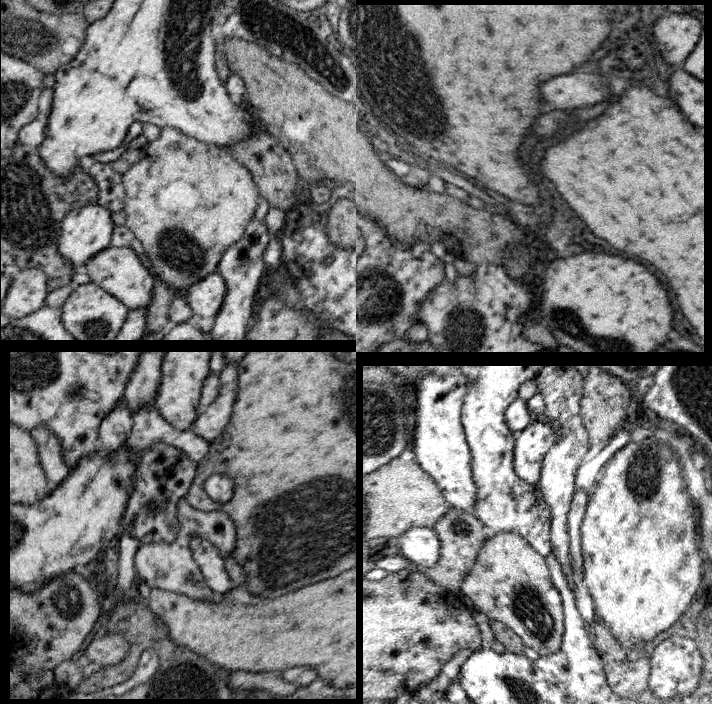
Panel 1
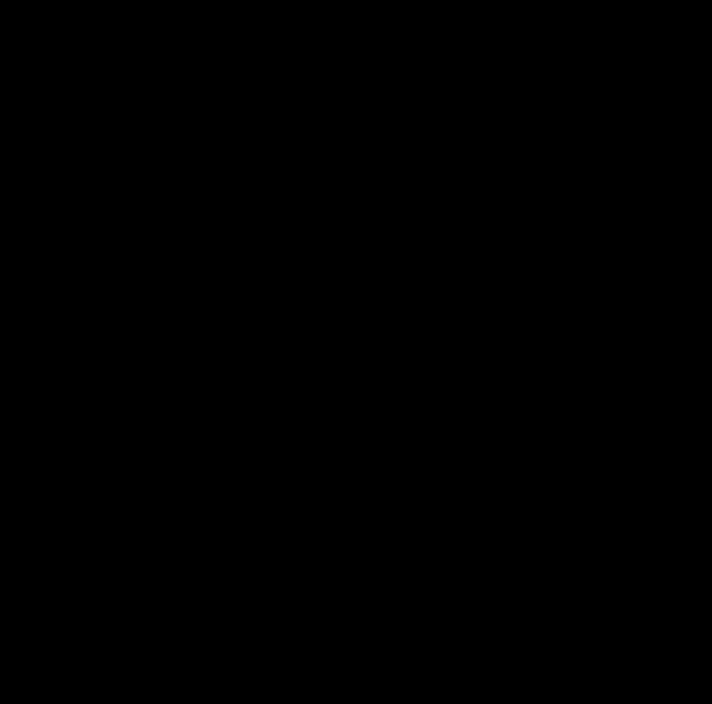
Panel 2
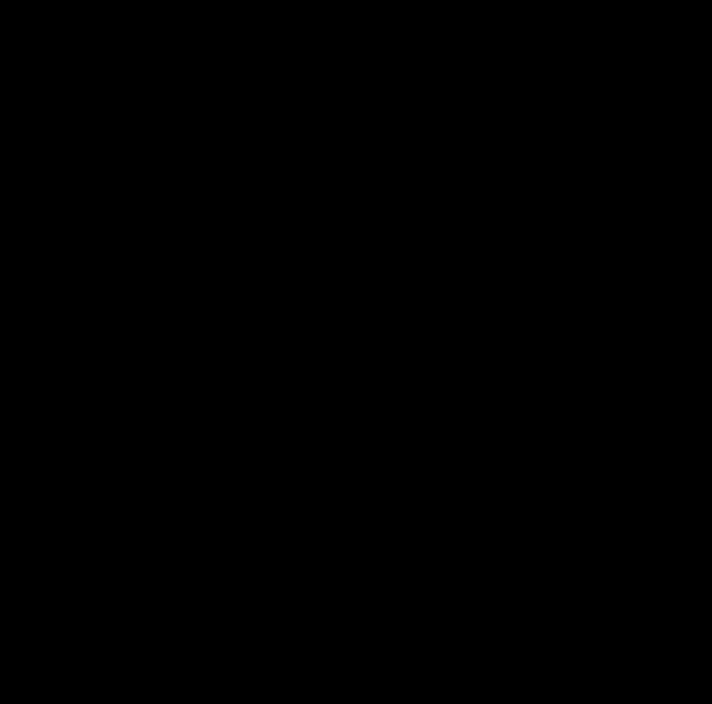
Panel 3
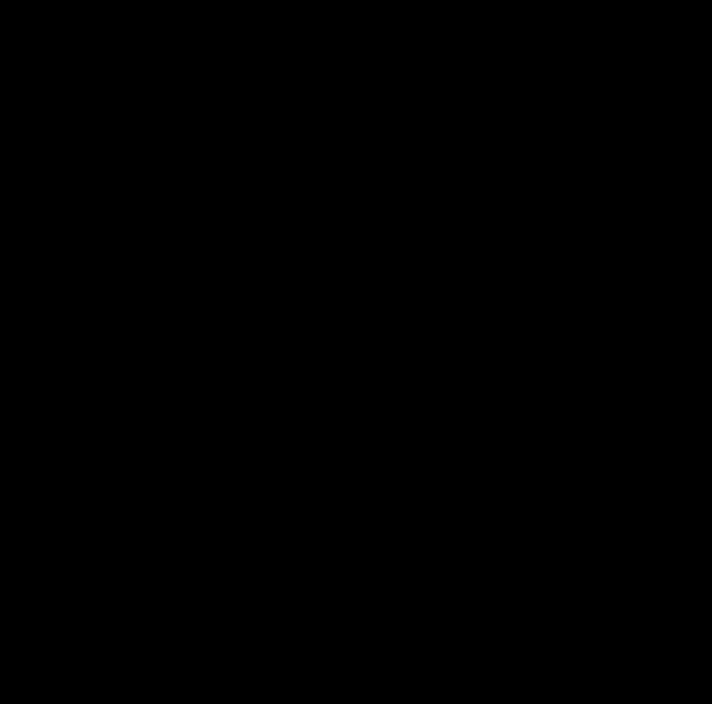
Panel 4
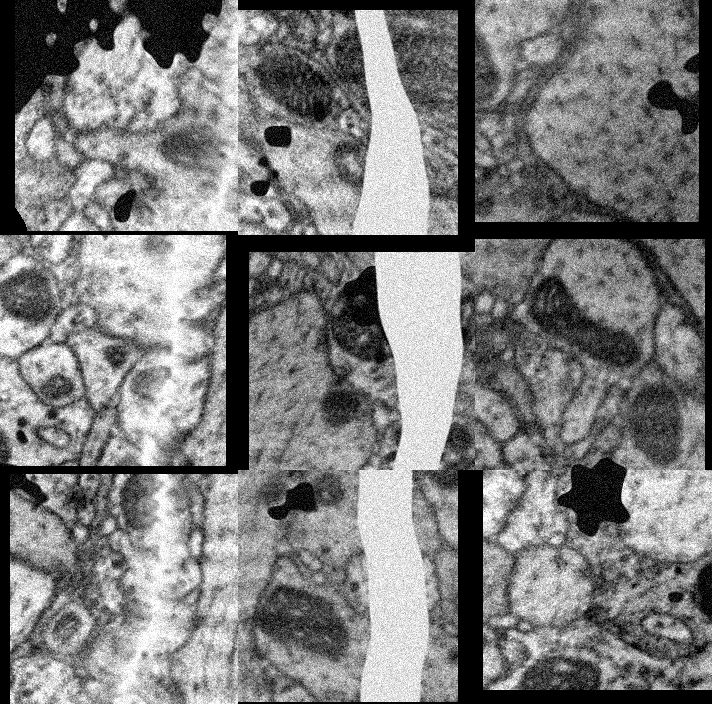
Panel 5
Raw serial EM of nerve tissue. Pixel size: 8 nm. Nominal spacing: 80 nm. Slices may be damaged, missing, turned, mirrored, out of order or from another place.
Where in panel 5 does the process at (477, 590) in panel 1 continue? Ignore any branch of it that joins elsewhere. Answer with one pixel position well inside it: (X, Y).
(551, 587)

